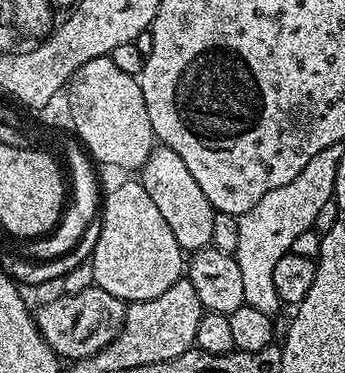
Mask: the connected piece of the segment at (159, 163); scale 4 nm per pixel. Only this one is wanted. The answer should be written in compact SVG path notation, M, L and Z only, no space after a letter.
M157 145L153 149L144 166L138 170L138 181L146 188L150 200L154 200L158 212L162 212L162 217L170 227L170 232L174 232L174 240L178 240L181 250L195 252L211 247L217 211L213 210L210 200L206 200L202 188L198 188L198 180L190 176L190 168L186 168L186 163L169 146Z

